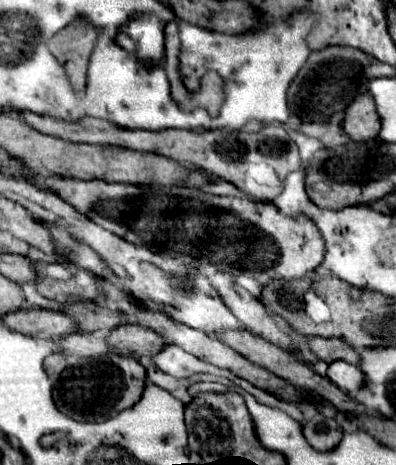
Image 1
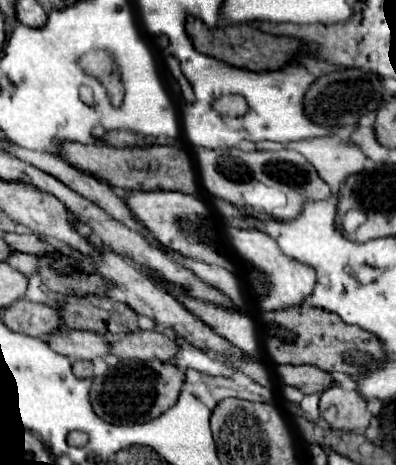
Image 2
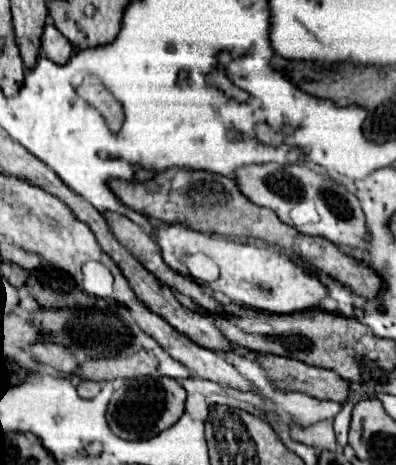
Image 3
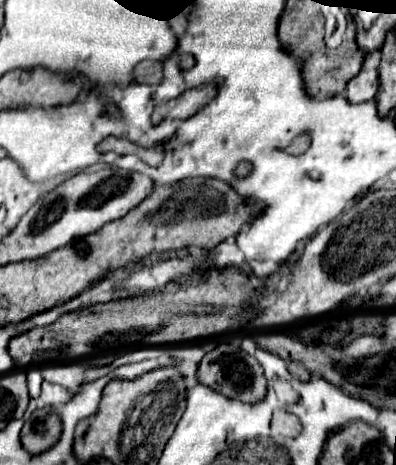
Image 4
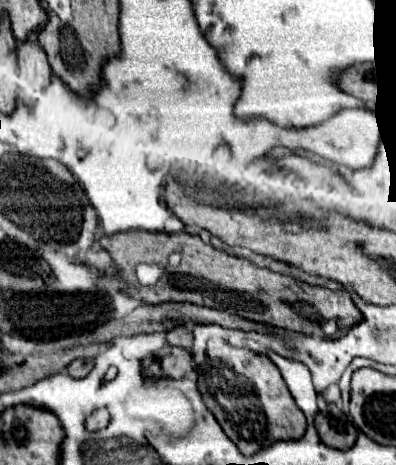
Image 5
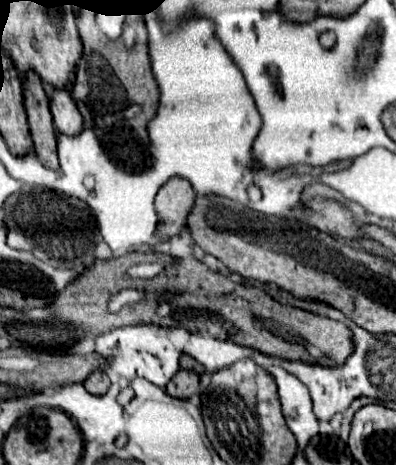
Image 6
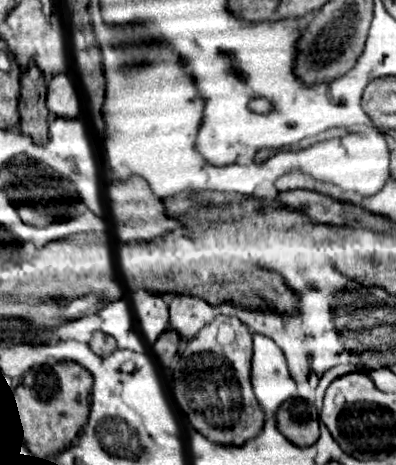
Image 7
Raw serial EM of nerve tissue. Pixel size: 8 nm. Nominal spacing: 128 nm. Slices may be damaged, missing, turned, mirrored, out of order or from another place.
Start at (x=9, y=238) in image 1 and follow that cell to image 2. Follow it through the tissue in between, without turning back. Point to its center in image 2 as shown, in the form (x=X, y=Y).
(x=31, y=244)

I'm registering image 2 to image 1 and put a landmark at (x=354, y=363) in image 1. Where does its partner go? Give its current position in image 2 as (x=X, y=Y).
(x=346, y=393)

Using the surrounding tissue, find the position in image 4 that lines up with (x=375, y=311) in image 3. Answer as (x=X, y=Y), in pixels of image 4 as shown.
(x=21, y=312)

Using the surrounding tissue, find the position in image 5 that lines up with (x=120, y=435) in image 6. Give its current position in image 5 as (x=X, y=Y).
(x=103, y=411)

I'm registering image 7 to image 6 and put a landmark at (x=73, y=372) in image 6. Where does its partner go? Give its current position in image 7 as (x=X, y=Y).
(x=77, y=339)

